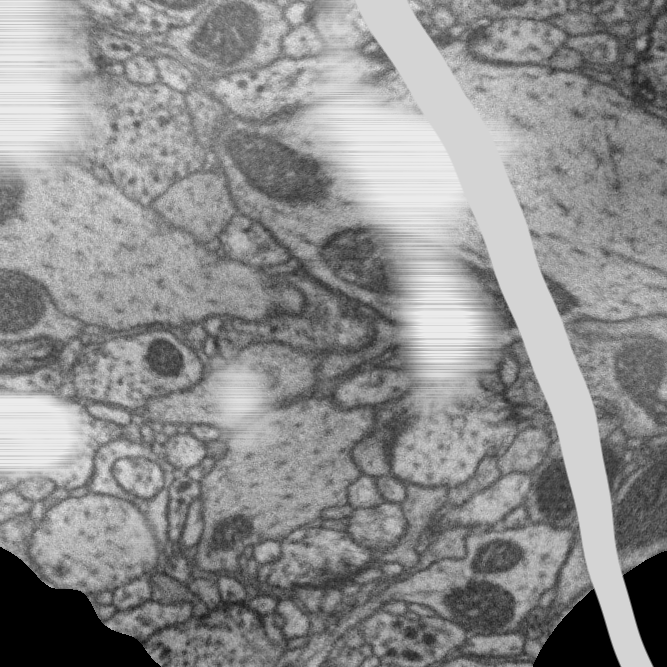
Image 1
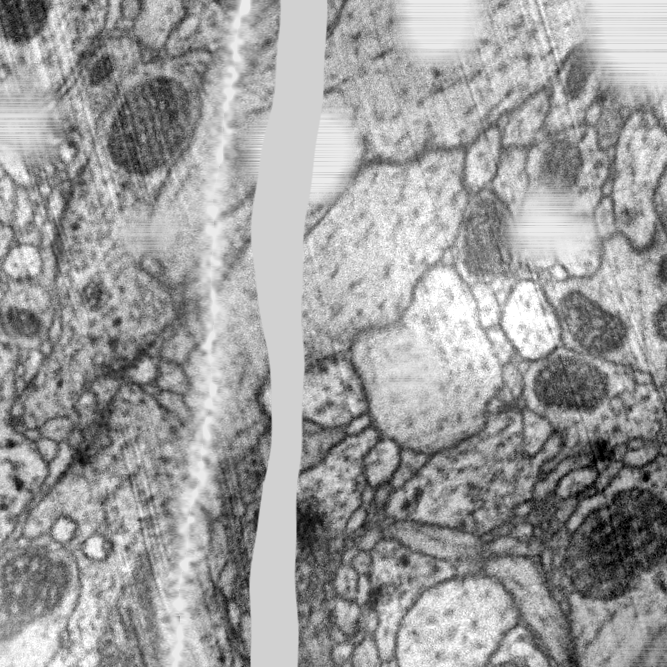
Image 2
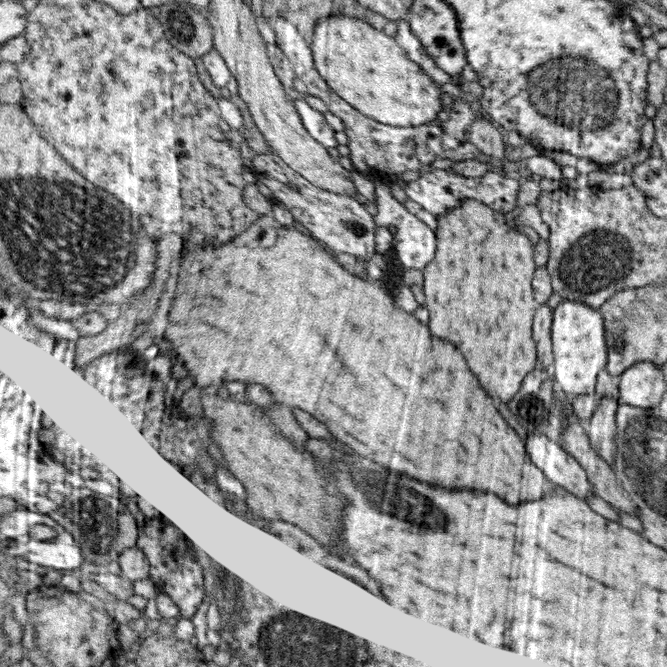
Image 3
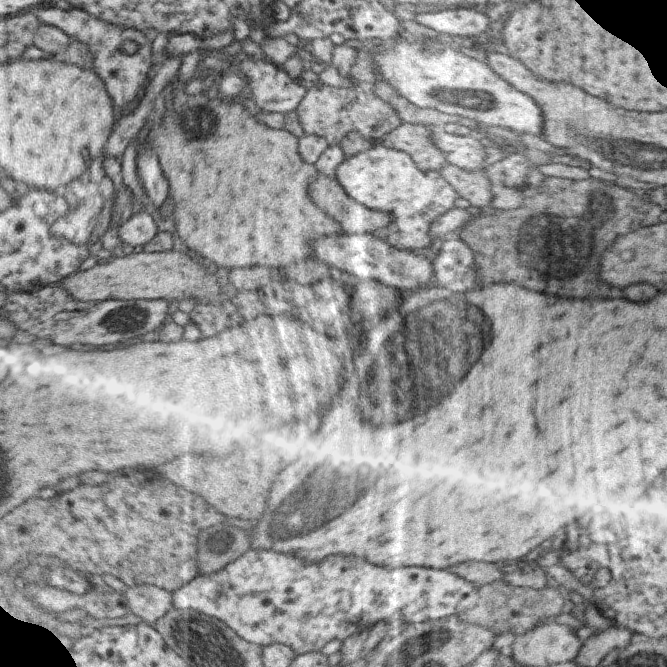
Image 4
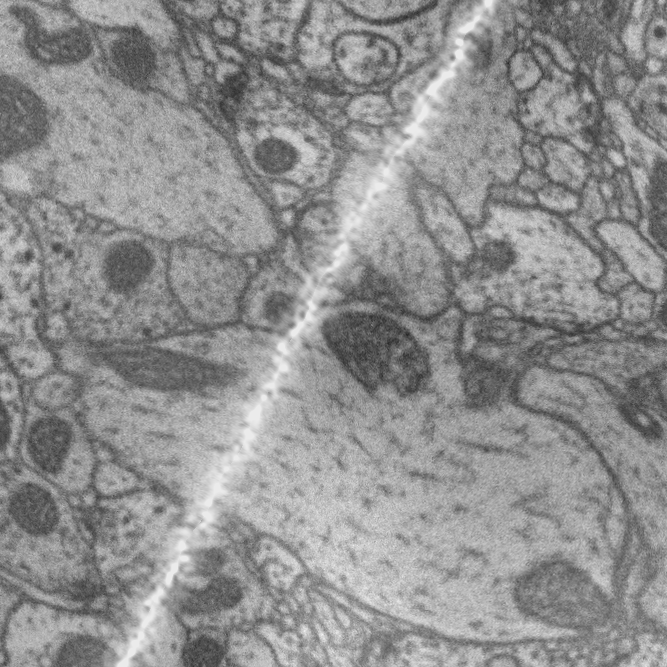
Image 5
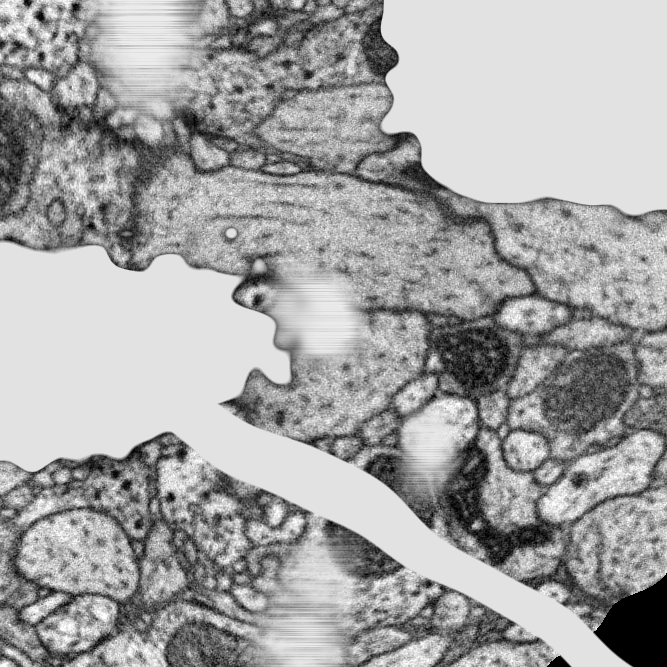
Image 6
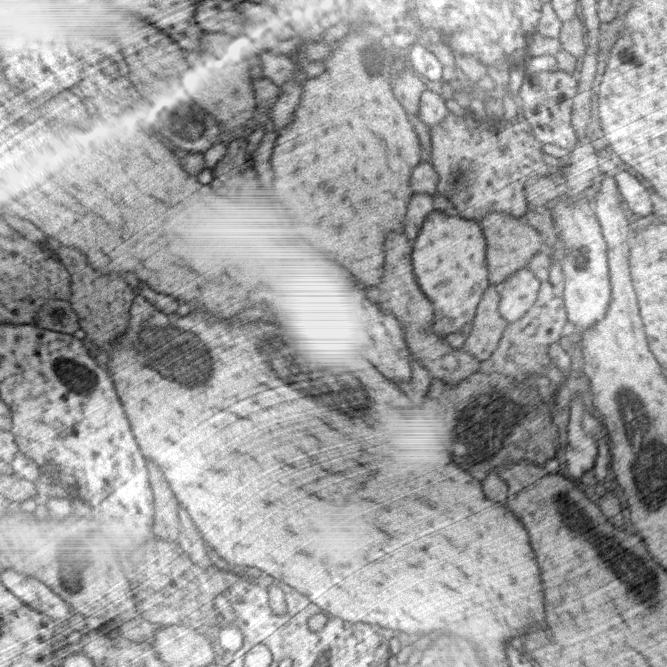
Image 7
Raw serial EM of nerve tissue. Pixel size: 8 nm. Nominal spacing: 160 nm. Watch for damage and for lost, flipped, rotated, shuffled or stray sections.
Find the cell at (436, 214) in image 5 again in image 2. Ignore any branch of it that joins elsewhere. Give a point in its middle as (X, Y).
(483, 162)

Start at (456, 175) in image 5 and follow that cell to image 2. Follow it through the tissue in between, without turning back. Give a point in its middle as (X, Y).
(432, 373)

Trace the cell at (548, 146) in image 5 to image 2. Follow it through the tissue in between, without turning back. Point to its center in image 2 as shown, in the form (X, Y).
(597, 403)

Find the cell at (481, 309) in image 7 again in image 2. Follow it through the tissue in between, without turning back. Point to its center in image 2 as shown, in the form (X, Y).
(512, 182)

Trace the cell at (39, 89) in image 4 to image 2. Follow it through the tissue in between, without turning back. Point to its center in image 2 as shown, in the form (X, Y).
(444, 641)

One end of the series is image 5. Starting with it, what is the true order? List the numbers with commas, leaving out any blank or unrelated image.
5, 1, 4, 7, 3, 6, 2

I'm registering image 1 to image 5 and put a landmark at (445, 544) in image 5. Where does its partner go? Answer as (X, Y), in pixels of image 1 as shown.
(612, 196)

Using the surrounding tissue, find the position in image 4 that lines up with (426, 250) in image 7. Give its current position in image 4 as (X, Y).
(367, 189)

